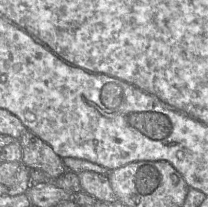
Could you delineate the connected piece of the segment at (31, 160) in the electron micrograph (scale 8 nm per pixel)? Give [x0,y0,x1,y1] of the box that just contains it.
[19,130,67,180]

